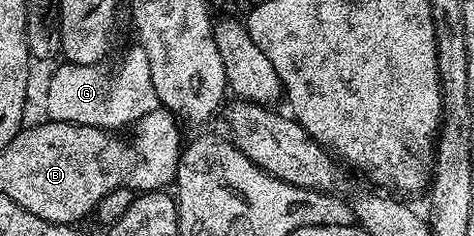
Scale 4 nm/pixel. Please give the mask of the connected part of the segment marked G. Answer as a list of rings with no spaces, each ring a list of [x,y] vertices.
[[[133,44],[115,63],[112,71],[101,64],[61,62],[49,88],[49,120],[73,125],[95,126],[107,131],[120,131],[159,108],[156,89],[152,84],[148,57],[139,44]]]

